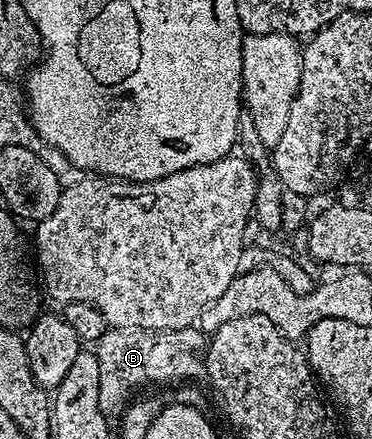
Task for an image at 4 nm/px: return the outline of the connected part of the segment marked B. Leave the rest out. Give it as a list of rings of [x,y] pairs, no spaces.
[[[192,326],[168,332],[146,332],[144,328],[108,327],[97,342],[99,357],[99,405],[101,414],[115,422],[150,384],[179,386],[205,368],[205,336]]]

